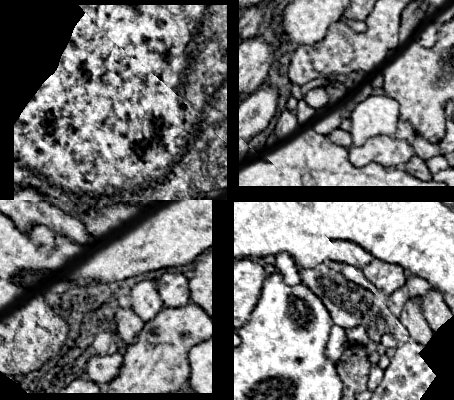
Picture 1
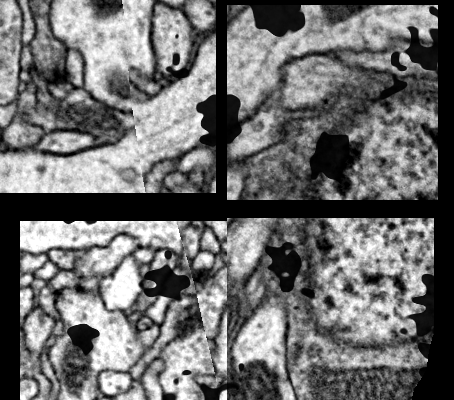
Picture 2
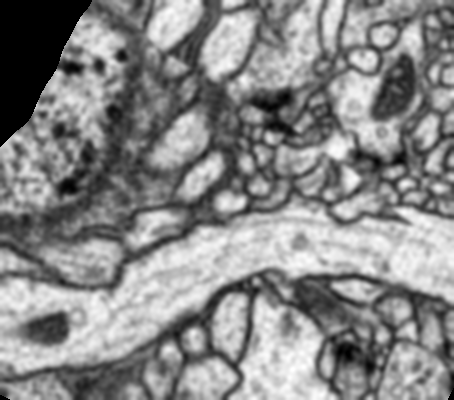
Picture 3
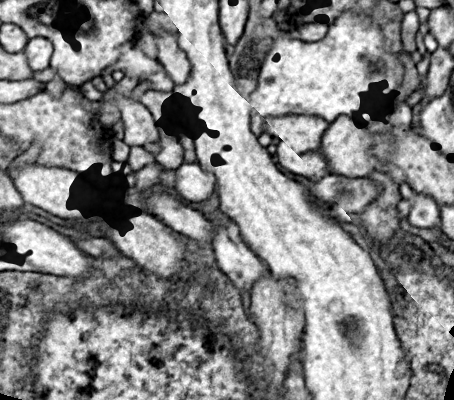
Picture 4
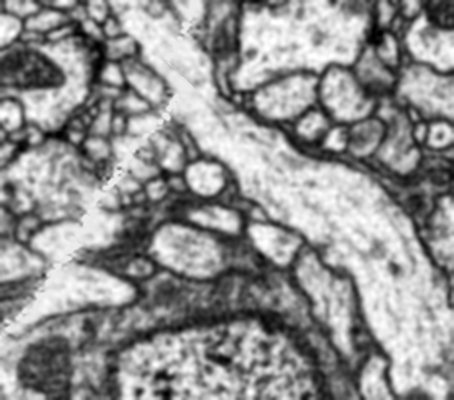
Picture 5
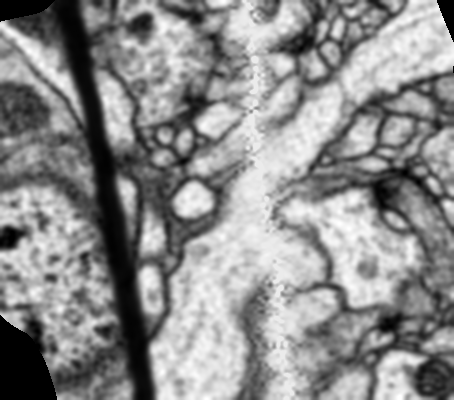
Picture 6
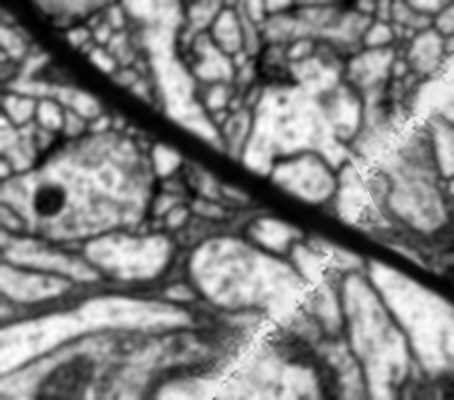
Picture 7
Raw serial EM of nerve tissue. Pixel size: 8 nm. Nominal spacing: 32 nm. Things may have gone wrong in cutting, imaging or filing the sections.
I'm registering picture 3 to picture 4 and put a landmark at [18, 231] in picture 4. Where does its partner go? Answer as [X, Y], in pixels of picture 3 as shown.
[192, 3]

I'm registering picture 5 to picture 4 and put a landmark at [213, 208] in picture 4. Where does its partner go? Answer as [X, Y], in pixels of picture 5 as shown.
[231, 195]

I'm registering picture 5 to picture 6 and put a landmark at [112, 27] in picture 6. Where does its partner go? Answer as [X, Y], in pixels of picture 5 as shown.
[6, 211]

